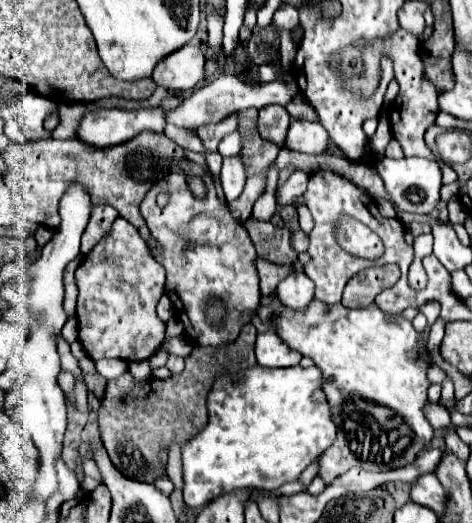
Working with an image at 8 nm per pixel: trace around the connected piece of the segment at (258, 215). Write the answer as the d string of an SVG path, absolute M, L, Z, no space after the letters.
M277 170L269 172L269 180L263 196L255 202L253 206L252 217L256 221L269 221L274 213L276 213L276 198L277 182L279 173Z

